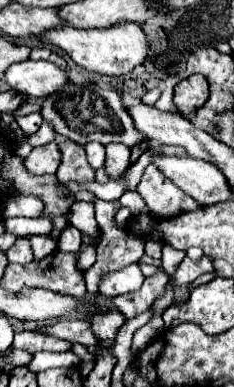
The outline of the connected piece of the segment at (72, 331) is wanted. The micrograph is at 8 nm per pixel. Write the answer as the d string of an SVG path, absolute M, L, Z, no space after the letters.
M63 320L57 322L53 326L45 328L49 334L69 340L69 342L79 342L83 346L95 346L97 338L91 330L91 322L89 320Z

